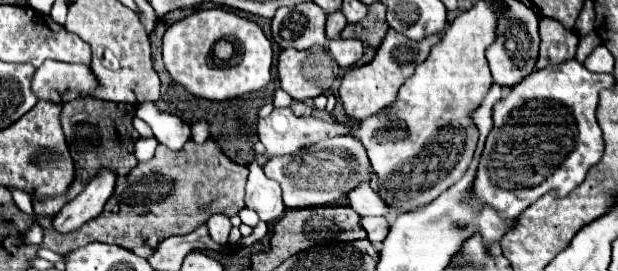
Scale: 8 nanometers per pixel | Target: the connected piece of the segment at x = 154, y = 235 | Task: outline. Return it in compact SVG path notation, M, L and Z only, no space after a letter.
M208 138L202 144L188 140L180 152L172 152L170 148L164 148L164 144L158 144L154 158L138 164L124 180L118 180L102 214L82 228L70 234L58 234L48 228L50 218L34 218L44 226L44 248L62 254L96 240L130 250L136 246L158 246L170 236L190 234L214 214L224 214L228 218L238 216L244 208L246 176L248 166L230 160L216 138Z

